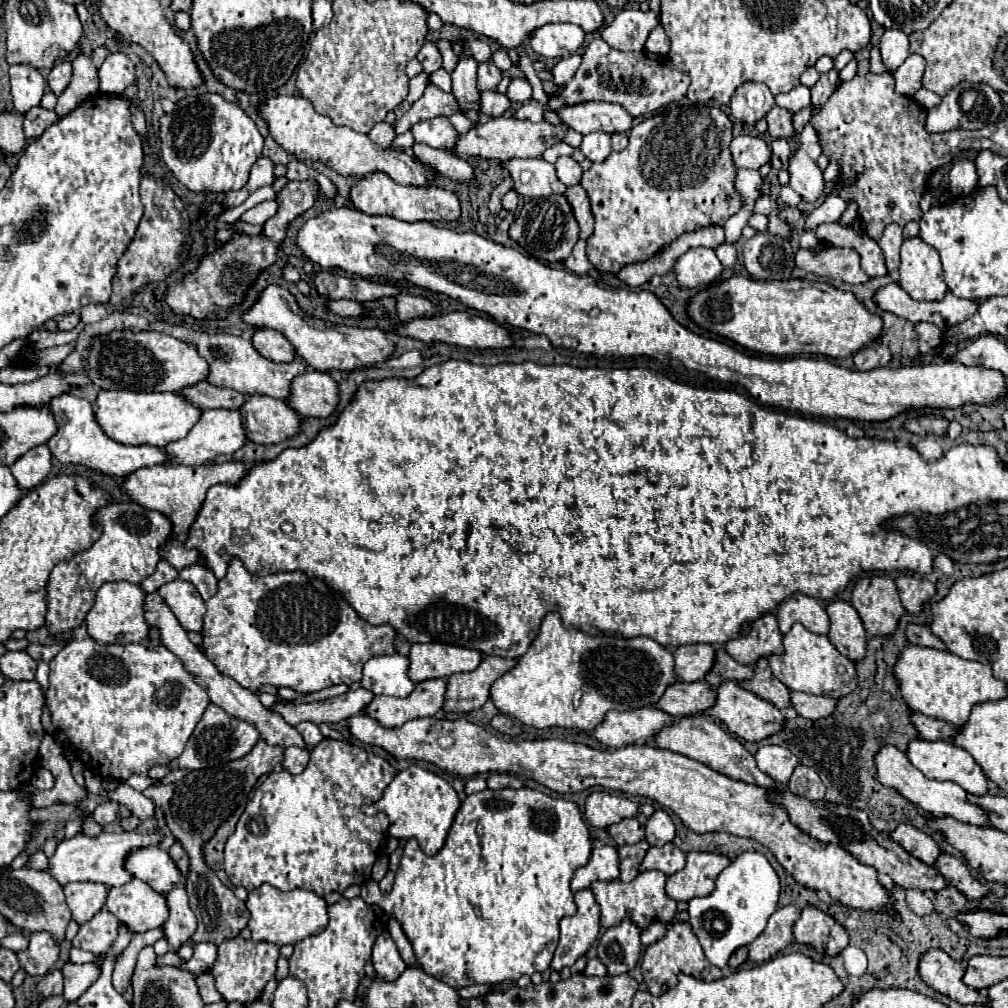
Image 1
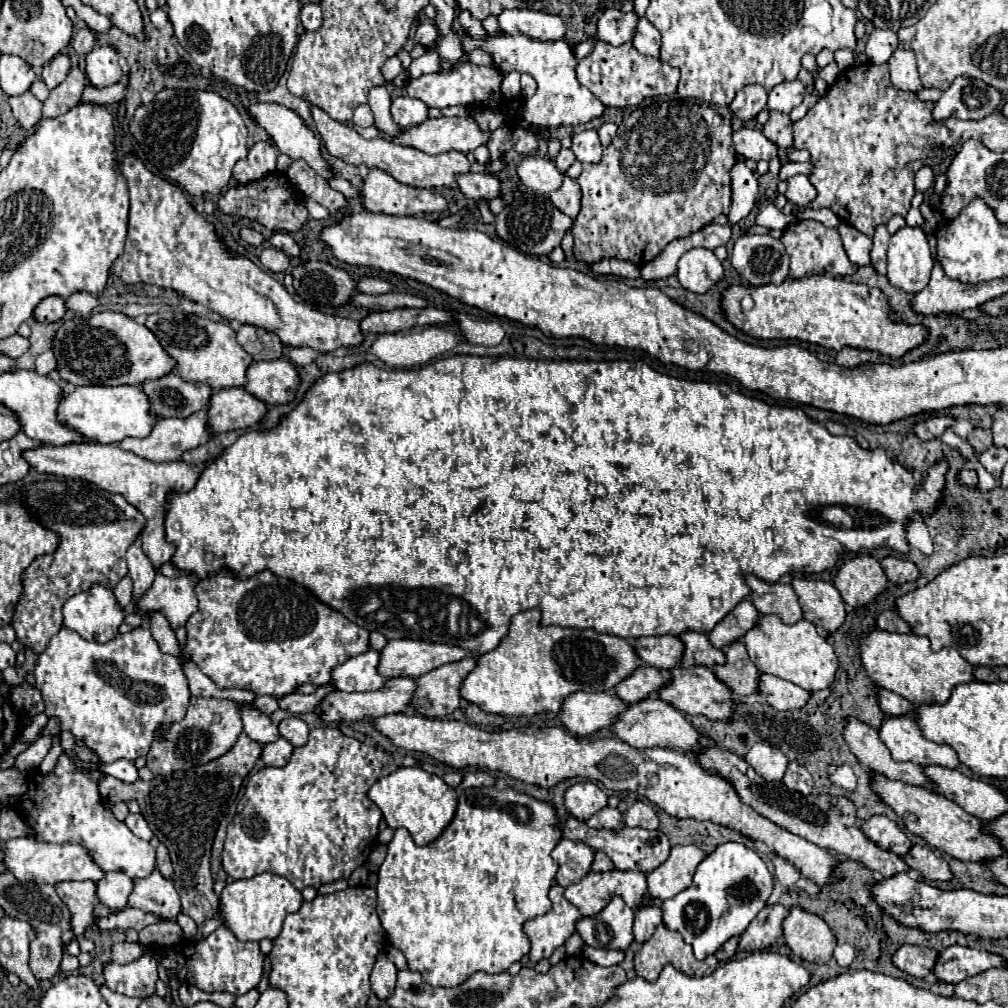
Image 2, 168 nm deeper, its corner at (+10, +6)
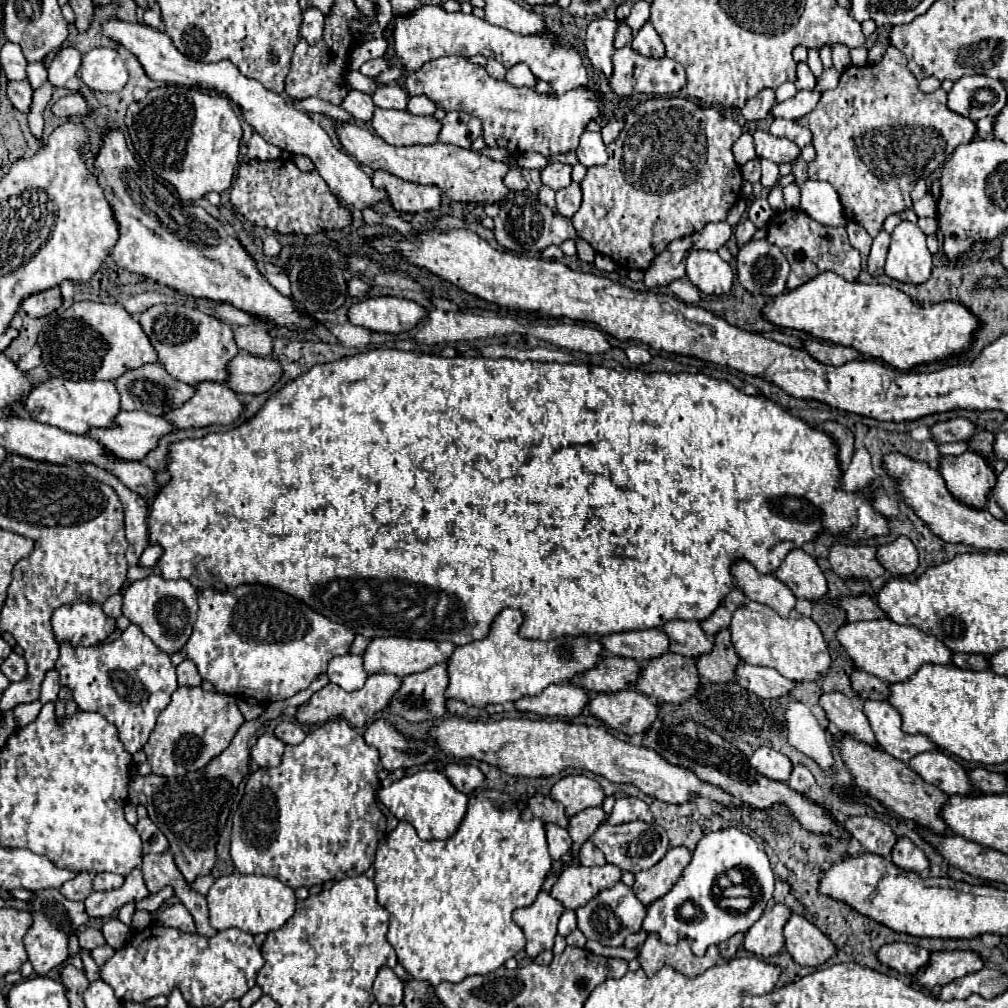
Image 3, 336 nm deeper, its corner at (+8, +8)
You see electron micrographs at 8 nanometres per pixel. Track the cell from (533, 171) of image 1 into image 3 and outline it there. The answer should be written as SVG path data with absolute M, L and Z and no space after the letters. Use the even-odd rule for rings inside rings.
M552 162L540 172L540 176L542 176L542 182L546 186L550 186L552 190L560 190L560 188L570 186L570 182L572 182L572 166L562 164L562 162Z

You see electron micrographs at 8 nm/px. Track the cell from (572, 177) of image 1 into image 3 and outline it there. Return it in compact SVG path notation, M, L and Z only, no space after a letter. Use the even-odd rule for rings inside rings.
M462 56L426 62L418 72L406 76L406 90L410 96L428 96L436 108L444 112L456 110L480 118L486 146L498 146L520 154L538 152L546 158L576 150L588 122L596 120L604 106L600 94L586 86L568 90L560 96L538 94L532 88L516 88L506 80L494 80L482 66Z

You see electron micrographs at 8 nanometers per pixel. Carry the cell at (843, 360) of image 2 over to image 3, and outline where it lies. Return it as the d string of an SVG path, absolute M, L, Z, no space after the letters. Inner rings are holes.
M804 340L802 348L818 362L822 364L832 364L832 366L842 366L850 360L858 358L858 352L848 346L838 346L838 344L828 344L822 340Z

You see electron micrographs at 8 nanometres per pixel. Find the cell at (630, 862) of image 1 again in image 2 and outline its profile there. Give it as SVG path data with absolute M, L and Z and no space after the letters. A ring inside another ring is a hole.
M596 852L592 872L610 872L610 870L614 870L614 864L612 864L610 856L606 852Z

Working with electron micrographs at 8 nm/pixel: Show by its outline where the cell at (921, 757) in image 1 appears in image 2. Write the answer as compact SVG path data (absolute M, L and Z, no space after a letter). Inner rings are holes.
M890 716L890 718L886 718L882 728L880 728L880 740L888 746L888 750L892 752L892 758L896 762L914 762L914 764L920 764L920 766L938 764L938 766L944 766L944 768L950 768L950 770L960 766L956 750L948 744L934 744L934 742L926 740L922 736L922 730L918 728L918 724L910 716Z

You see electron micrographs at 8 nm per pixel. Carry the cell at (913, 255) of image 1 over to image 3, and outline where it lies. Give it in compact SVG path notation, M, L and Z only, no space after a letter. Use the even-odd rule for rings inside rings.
M900 222L892 232L886 276L898 282L922 284L930 276L930 270L932 254L926 246L926 234L912 222Z

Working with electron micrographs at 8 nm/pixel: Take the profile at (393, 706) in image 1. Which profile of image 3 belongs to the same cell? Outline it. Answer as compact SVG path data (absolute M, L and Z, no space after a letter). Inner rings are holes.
M372 674L372 676L366 678L366 684L360 690L354 690L354 692L346 692L338 684L330 682L322 690L318 690L306 704L298 706L296 722L298 724L322 724L322 722L332 720L332 718L344 718L354 728L364 728L366 722L376 712L380 712L382 708L388 706L392 694L398 690L400 684L402 684L402 680L398 676L390 676L390 674Z

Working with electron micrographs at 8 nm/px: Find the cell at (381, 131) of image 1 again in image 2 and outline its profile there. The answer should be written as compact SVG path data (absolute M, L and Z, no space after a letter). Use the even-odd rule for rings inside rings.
M362 104L360 108L356 108L352 122L354 122L356 126L360 126L360 128L372 126L372 124L374 124L374 116L372 116L372 112L370 112L370 106L368 106L368 104Z

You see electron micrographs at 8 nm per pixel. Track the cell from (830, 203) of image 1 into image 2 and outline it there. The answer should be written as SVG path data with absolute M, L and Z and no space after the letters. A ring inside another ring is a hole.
M768 202L768 206L764 206L762 212L754 220L754 224L764 226L764 228L772 228L772 230L786 230L798 222L800 220L796 216L784 216L772 202Z

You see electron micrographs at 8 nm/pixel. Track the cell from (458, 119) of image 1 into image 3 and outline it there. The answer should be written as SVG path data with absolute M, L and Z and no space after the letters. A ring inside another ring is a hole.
M410 96L406 110L410 114L416 114L416 116L426 116L426 114L434 114L436 106L426 96Z

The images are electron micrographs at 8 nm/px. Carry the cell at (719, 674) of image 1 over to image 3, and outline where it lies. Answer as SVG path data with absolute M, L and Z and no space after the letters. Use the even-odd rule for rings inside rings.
M670 620L662 628L670 640L670 652L690 658L710 652L710 638L696 620Z

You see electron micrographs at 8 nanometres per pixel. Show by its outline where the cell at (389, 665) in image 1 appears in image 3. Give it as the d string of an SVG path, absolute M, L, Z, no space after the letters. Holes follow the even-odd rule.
M344 654L344 656L330 660L328 676L330 676L330 682L352 692L352 690L358 690L364 686L368 674L362 670L362 658L360 656Z

